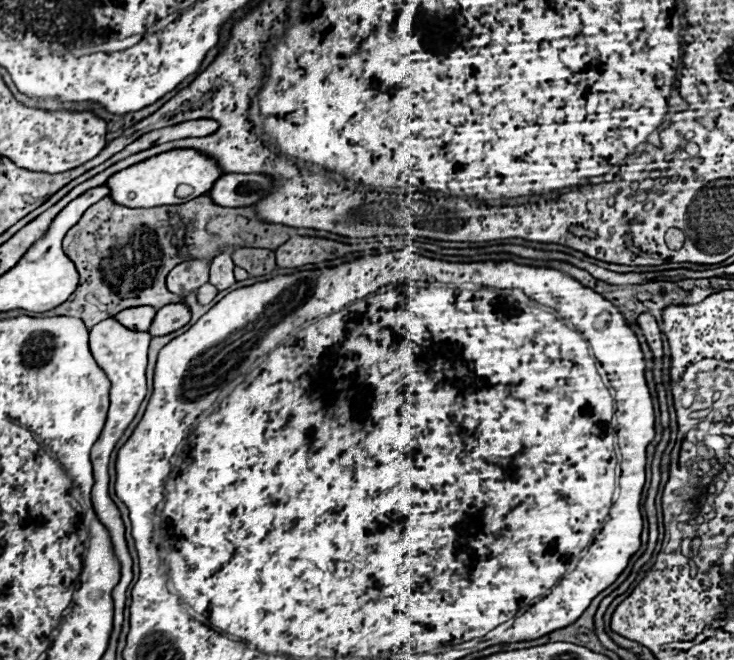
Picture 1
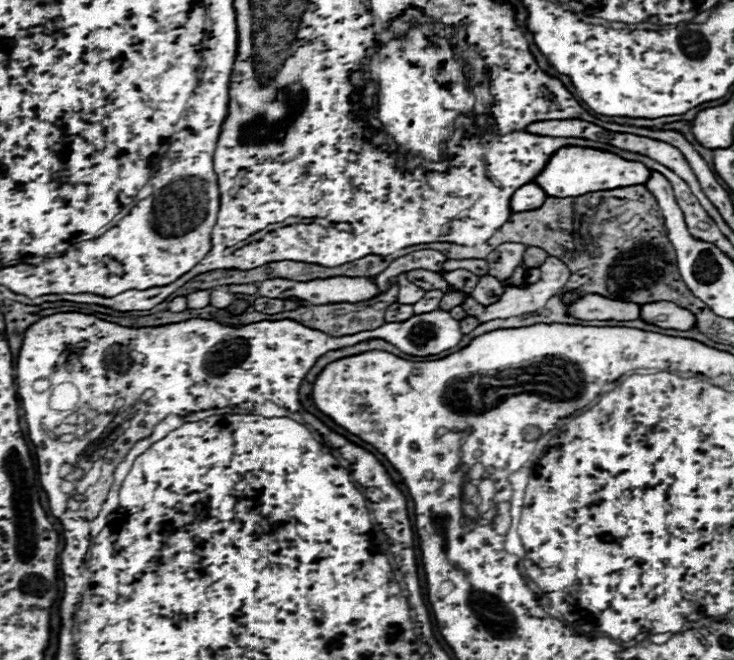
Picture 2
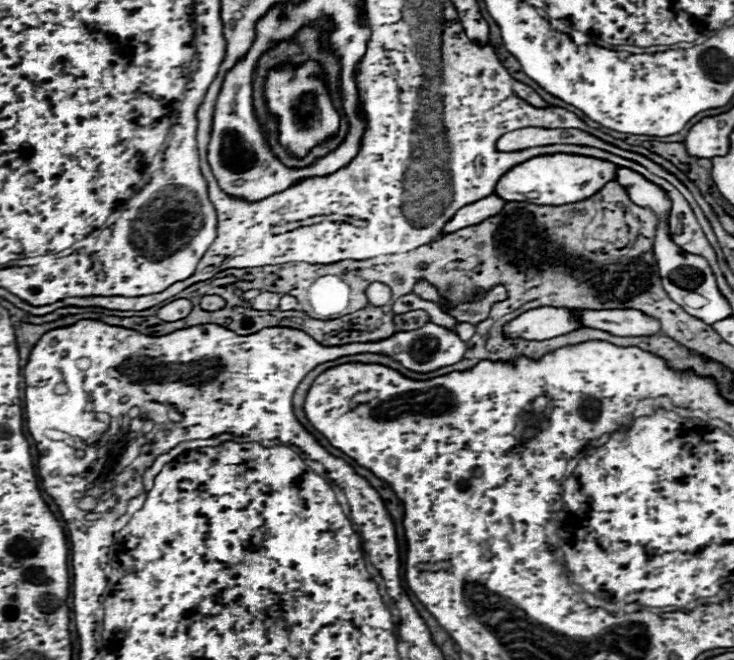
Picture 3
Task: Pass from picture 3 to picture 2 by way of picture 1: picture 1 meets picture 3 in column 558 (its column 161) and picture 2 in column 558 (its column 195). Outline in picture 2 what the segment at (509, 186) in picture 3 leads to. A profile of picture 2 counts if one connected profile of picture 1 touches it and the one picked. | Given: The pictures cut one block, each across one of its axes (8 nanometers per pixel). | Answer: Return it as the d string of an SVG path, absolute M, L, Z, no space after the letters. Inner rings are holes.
M562 148L556 150L556 154L548 160L544 170L534 178L534 184L538 184L548 196L554 198L576 198L588 192L600 192L600 190L614 190L622 186L636 186L644 184L650 176L650 170L640 162L624 160L612 152L602 152L594 148Z

